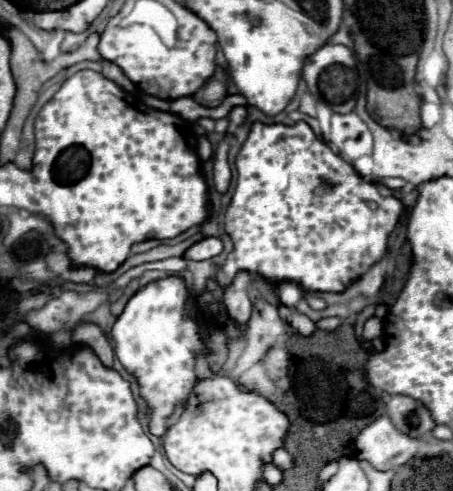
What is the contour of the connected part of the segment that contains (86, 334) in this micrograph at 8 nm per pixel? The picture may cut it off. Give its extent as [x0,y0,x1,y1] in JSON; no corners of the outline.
[72,322,114,368]

